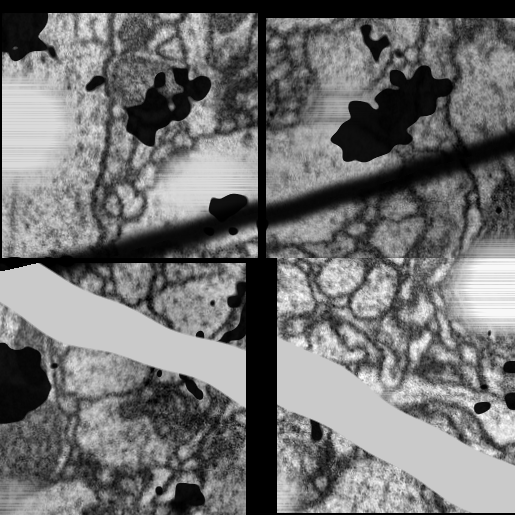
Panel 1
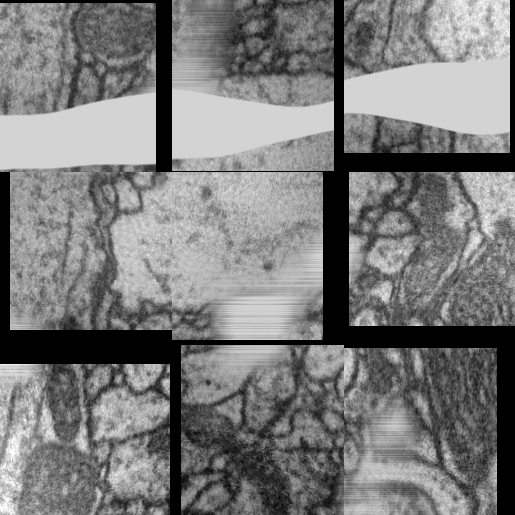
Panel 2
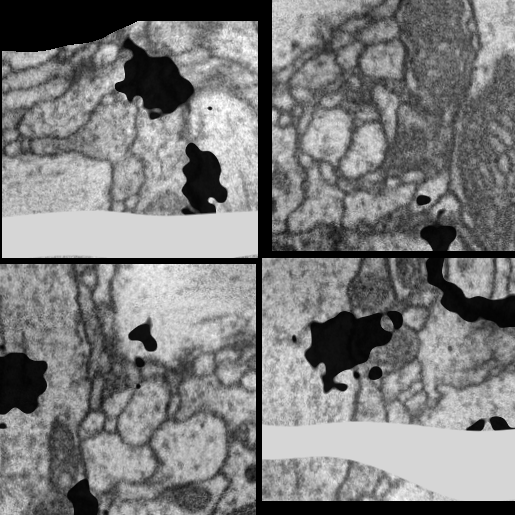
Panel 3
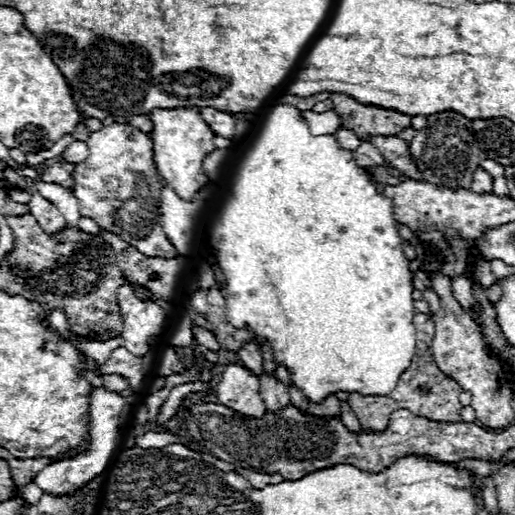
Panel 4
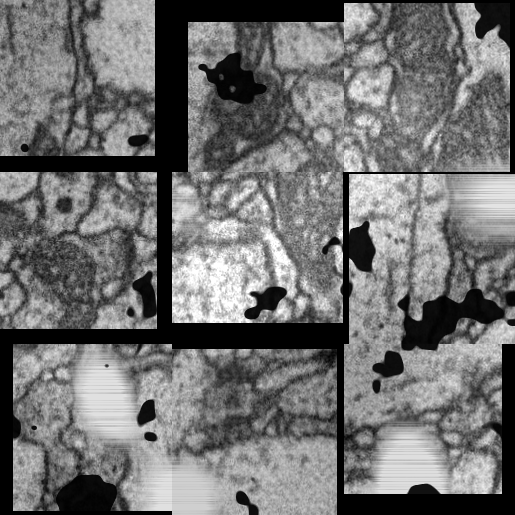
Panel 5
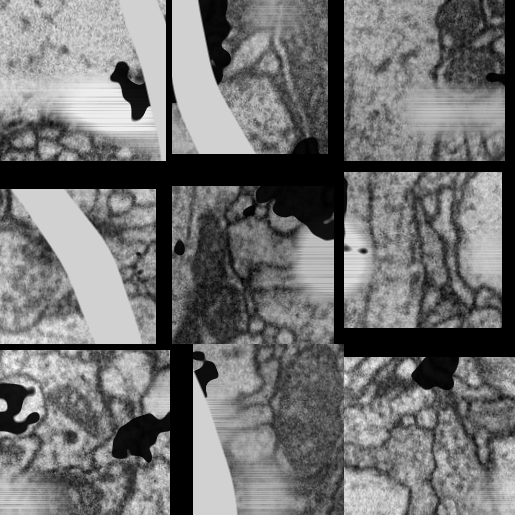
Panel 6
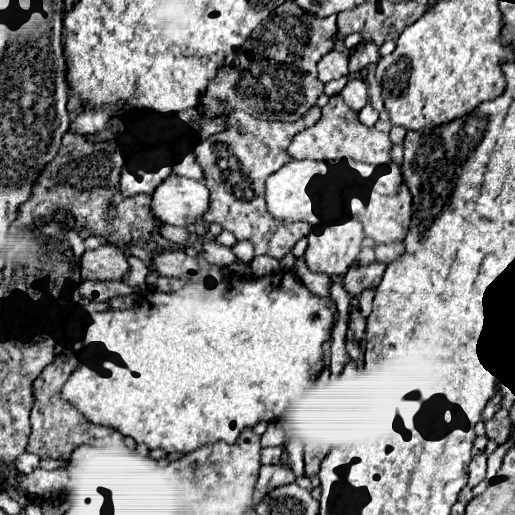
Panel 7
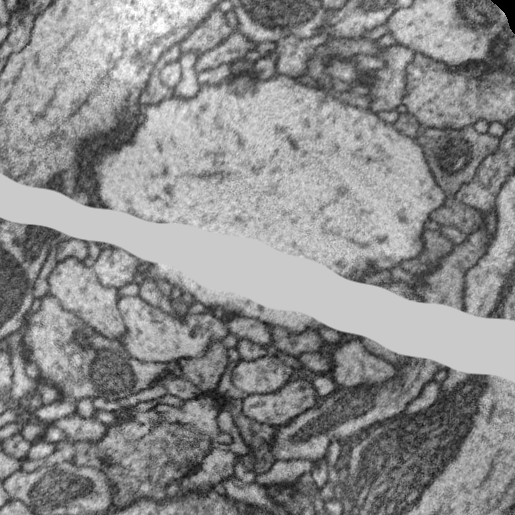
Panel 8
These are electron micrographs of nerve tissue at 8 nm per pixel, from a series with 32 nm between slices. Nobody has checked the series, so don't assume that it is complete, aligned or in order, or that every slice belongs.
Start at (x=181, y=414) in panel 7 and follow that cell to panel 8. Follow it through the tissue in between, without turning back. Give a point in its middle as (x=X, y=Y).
(x=279, y=176)

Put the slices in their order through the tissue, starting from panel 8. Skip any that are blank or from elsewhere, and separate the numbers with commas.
8, 1, 2, 4, 5, 3, 6, 7

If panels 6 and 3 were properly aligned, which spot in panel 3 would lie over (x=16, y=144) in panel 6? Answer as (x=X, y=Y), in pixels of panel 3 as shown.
(x=197, y=368)

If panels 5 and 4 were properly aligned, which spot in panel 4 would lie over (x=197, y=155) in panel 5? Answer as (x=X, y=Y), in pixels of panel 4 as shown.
(x=62, y=25)

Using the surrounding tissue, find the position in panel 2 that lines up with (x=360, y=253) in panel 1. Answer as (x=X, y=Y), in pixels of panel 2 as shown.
(x=359, y=272)

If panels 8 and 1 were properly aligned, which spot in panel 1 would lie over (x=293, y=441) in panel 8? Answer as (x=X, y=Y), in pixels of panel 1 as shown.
(x=408, y=318)

